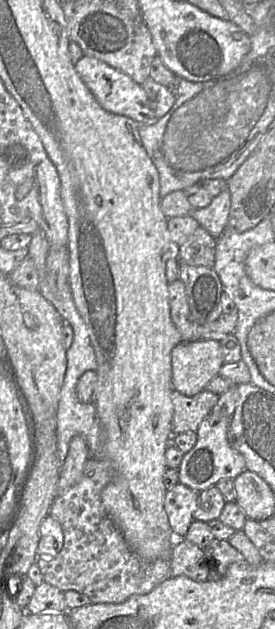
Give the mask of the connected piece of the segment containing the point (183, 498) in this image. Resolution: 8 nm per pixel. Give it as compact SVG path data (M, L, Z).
M179 482L166 491L164 509L172 532L178 538L185 538L189 526L194 520L198 498L198 492Z

